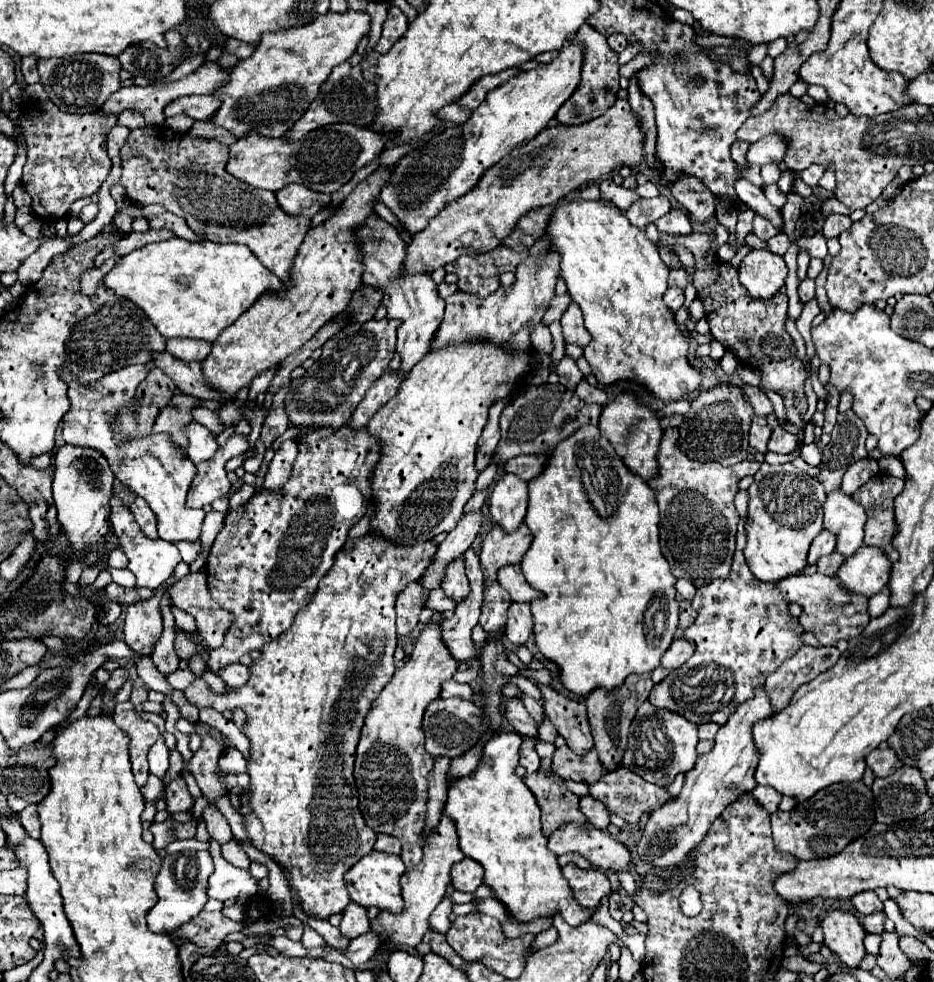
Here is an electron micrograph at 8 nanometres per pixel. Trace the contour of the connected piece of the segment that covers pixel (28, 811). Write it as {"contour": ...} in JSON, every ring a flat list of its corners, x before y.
{"contour":[[29,805,19,813,19,823,23,825,23,829,33,837,39,839,41,833,41,823,39,823,39,815,37,815,37,807]]}

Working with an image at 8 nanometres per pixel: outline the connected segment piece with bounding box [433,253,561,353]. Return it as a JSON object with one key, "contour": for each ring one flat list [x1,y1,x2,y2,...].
{"contour":[[545,253,543,257,527,257,523,263,519,263,517,279,509,287,499,287,489,297,481,299,463,291,457,291,449,299,445,299,445,319,435,335,433,349,445,347,449,343,461,343,461,341,493,341,503,343,507,349,513,349,517,353,531,349,531,329,537,325,547,307,549,301,555,295,555,281,559,277,559,255,557,253]]}

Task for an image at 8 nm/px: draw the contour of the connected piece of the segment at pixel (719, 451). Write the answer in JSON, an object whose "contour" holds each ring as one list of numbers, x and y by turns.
{"contour":[[719,383,691,401,691,409,683,415,683,423,679,427,677,447,689,459,707,463,717,461,725,467,731,467,739,461,745,461,749,455,747,437,753,415,753,407,747,403,747,397,739,385]]}

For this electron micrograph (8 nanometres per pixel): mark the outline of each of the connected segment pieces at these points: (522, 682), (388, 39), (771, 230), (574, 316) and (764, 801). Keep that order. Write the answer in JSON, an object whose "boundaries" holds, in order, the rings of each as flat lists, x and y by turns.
{"boundaries":[[[515,675,515,679,511,679,511,683,515,683,515,685,521,689,521,693,525,693,525,695,533,697,535,701,539,701,539,705,543,705,543,697,541,697,541,691,535,687,535,683,531,683,531,681,527,681,527,679,519,677,519,675]],[[389,5,389,17,383,23,383,33,377,43,377,51,387,53,403,37,403,33,407,31,407,25,409,25,409,21,407,21,405,13,401,9,397,9,395,5]],[[755,215,755,221,753,221,753,233,755,233,759,239,767,241,767,239,775,237,779,231,775,231,775,227,771,227,771,223,767,223,767,219,763,219,761,215]],[[571,303,569,309,565,311,564,317,565,319,561,319,560,322,565,341,584,348,591,341,591,335,583,325,583,315,579,311,579,305]],[[757,785,755,791,751,791,751,795,753,795,753,799,755,799,761,807,765,807,769,813,775,813,775,811,777,811,777,805,779,805,779,801,781,801,781,795,779,795,773,787]]]}

